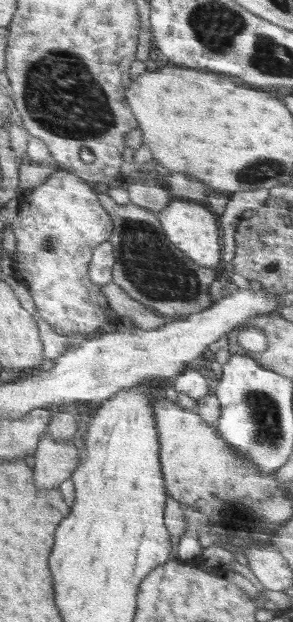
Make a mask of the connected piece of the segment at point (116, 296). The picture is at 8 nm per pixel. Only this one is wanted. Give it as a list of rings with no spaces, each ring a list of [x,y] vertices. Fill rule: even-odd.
[[[112,281],[103,286],[103,292],[107,297],[110,312],[120,317],[128,317],[138,329],[157,329],[172,321],[155,311],[150,312],[150,309],[144,308],[145,305],[126,296],[126,292]]]

